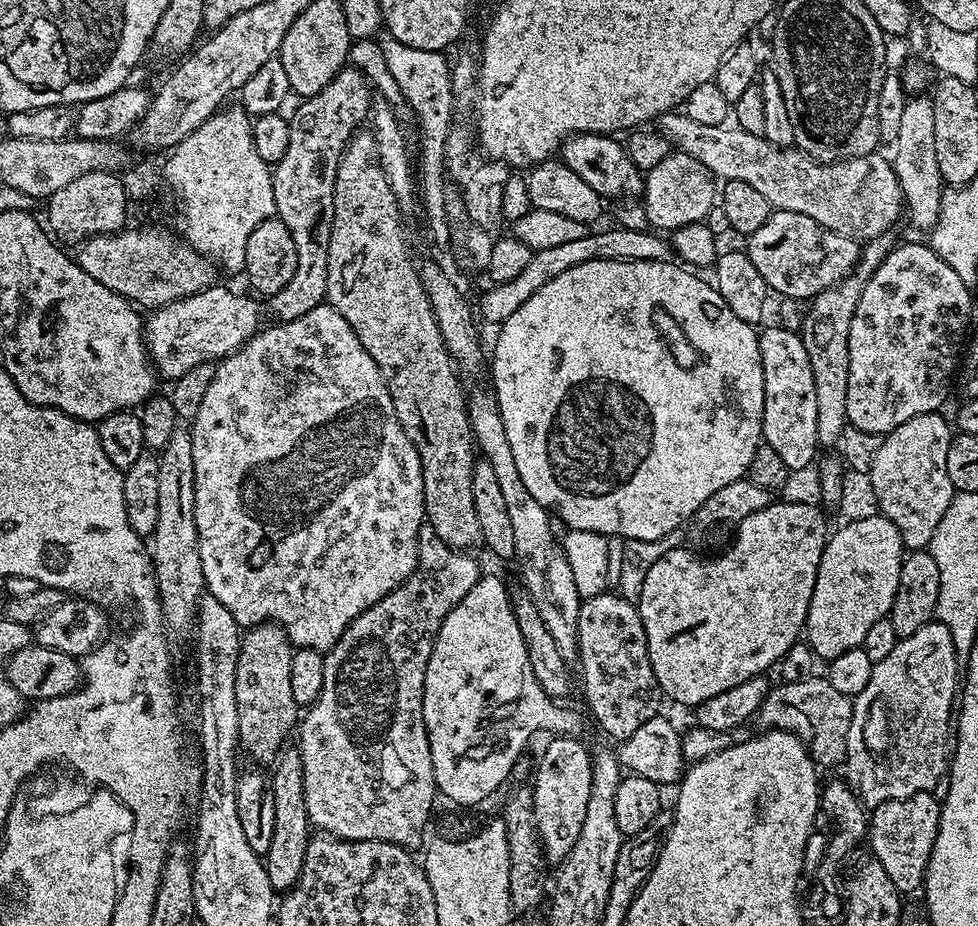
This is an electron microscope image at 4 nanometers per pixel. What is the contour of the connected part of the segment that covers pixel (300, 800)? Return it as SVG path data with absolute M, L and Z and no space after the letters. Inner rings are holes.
M299 747L281 748L270 772L270 781L274 796L274 835L271 836L270 850L263 857L263 861L273 893L283 894L296 885L298 874L302 874L302 862L306 862L308 841L314 835L312 823L306 814L306 794L302 786L302 758Z

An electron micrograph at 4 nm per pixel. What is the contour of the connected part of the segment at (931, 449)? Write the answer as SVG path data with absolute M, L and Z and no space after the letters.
M939 411L927 412L902 422L902 426L884 436L872 463L870 479L876 504L880 507L877 508L879 515L898 526L898 534L908 550L929 547L954 495L950 474L946 474L944 448L944 431L950 424L940 415Z

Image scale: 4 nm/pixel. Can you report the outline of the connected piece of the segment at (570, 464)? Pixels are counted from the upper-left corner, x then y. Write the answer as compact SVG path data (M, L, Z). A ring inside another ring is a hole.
M668 260L582 262L566 270L566 274L558 274L558 278L546 282L542 290L526 298L526 302L499 325L496 349L490 352L491 391L500 407L510 450L514 450L514 463L518 466L518 474L522 474L522 482L526 482L526 490L530 490L549 513L560 515L569 529L590 530L609 538L620 536L624 540L660 539L675 528L684 528L694 510L698 510L710 494L722 490L722 486L730 486L730 482L745 479L750 458L754 458L754 450L762 443L764 379L757 329L730 310L716 286L699 280L695 271L672 263Z

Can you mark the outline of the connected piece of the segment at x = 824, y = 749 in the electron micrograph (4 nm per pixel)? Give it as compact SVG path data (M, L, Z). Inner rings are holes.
M809 678L798 682L783 682L769 687L768 696L762 702L758 713L758 720L764 723L763 727L777 732L789 732L794 734L805 744L812 754L812 759L817 765L832 768L835 764L843 765L848 759L848 735L850 734L850 722L852 721L852 700L841 691L834 690L827 678Z

